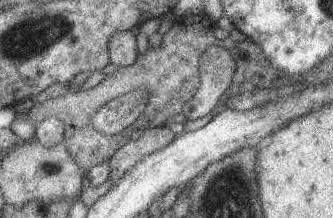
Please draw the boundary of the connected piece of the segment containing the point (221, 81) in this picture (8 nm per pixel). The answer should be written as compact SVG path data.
M209 47L200 56L200 72L203 77L196 93L183 106L186 120L207 116L218 106L219 98L232 81L236 64L228 50Z

